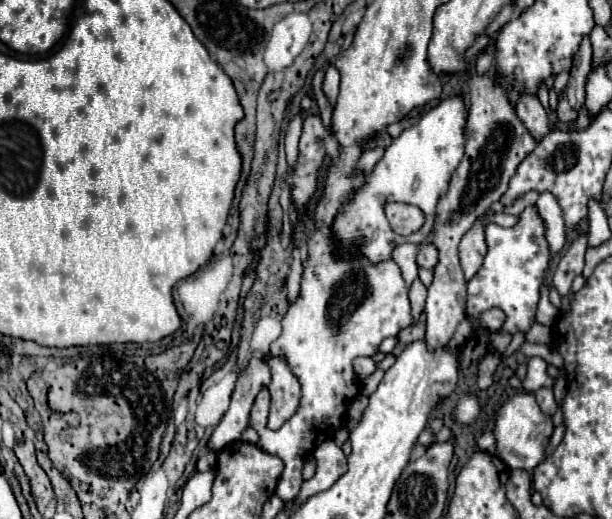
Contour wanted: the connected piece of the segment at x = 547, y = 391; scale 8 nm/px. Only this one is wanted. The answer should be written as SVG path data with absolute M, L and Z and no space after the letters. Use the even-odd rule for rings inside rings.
M542 387L542 389L538 389L536 393L536 401L538 401L538 405L544 409L544 413L548 413L548 415L552 415L554 411L556 411L556 401L554 401L554 393L552 393L552 387Z

